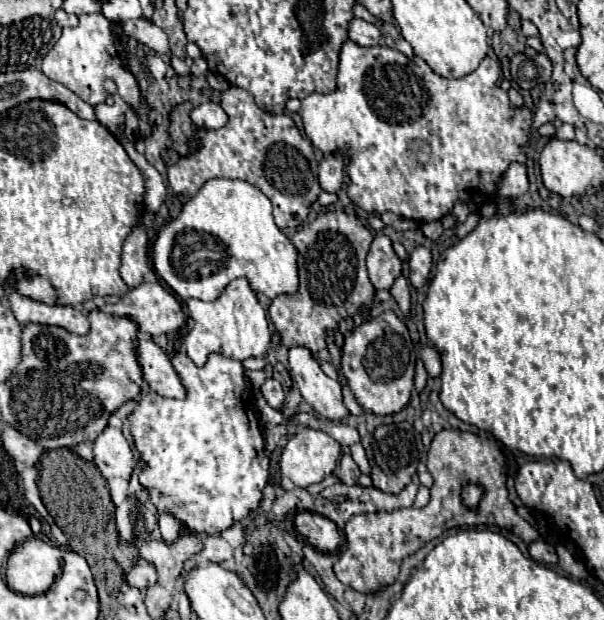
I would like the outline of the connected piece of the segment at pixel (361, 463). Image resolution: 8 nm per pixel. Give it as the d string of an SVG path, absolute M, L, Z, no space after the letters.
M354 444L350 447L350 453L361 473L369 474L369 462L365 458L365 449L361 444Z

